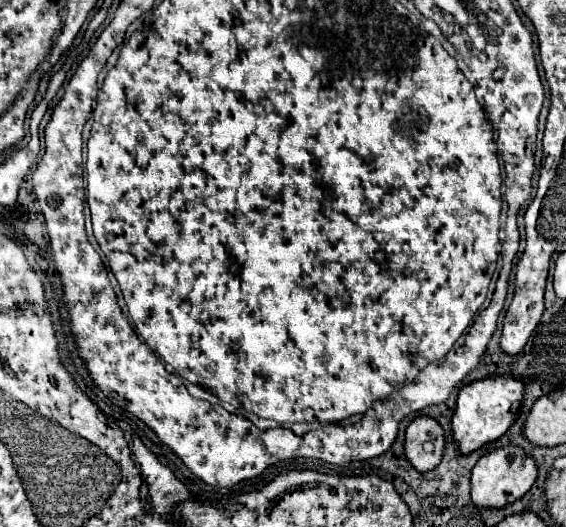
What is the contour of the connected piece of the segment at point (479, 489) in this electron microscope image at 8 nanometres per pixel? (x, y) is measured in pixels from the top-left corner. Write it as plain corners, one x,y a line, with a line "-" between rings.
505,445
499,449
493,449
485,453
477,465
473,467
473,479
471,479
471,499
473,503
483,509
483,507
493,507
501,509
517,499
521,499
531,485
537,479
537,463
531,455
527,455
521,447
515,445

